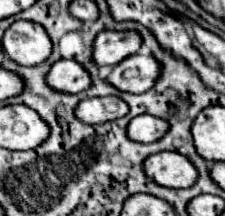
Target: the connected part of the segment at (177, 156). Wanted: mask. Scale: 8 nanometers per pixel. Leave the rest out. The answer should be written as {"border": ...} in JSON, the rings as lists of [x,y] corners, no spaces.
{"border":[[[161,151],[145,161],[145,173],[159,185],[179,189],[179,187],[191,187],[195,185],[199,171],[187,157],[181,153],[171,153],[171,151]]]}

